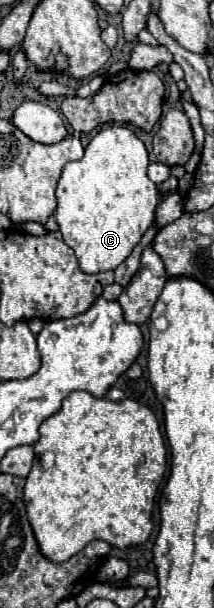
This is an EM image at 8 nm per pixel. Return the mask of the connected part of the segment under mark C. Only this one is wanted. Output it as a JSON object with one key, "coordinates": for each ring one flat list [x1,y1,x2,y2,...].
{"coordinates":[[127,126,103,128,85,148,85,156,69,162,57,184,55,218,65,242,75,250,81,270,89,274,115,270,155,222,157,184,147,176,149,152]]}

